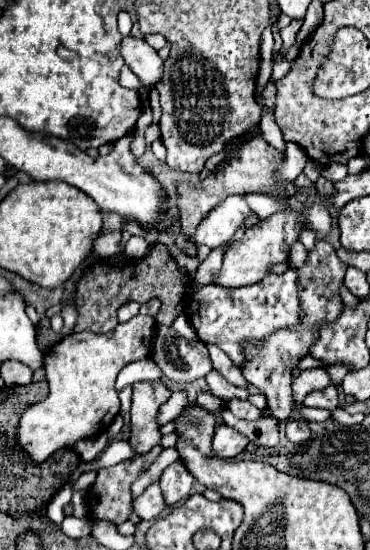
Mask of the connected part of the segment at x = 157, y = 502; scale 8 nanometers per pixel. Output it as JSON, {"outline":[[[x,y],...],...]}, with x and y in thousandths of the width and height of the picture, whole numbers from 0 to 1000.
{"outline":[[[427,878],[405,882],[378,904],[368,904],[357,911],[357,922],[362,922],[362,933],[384,947],[411,947],[427,936],[438,936],[438,929],[443,929],[443,904],[438,904],[432,882]]]}

